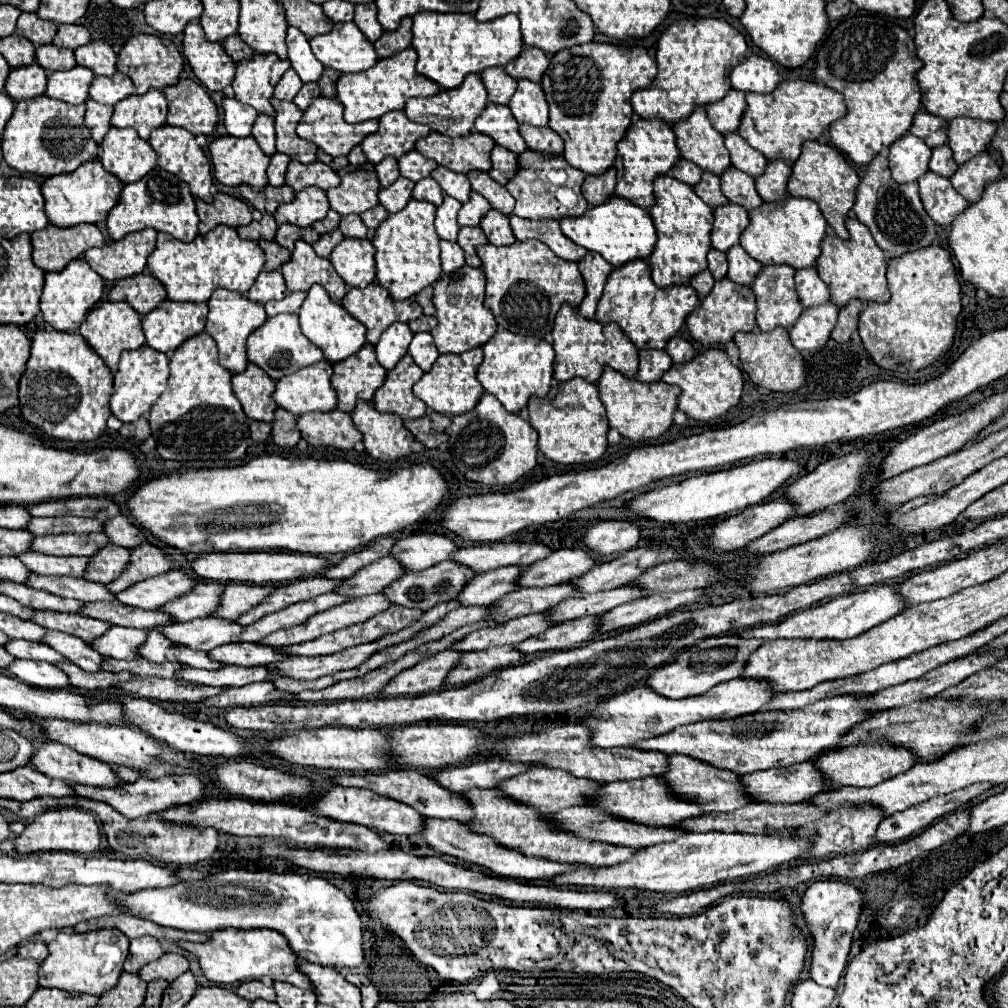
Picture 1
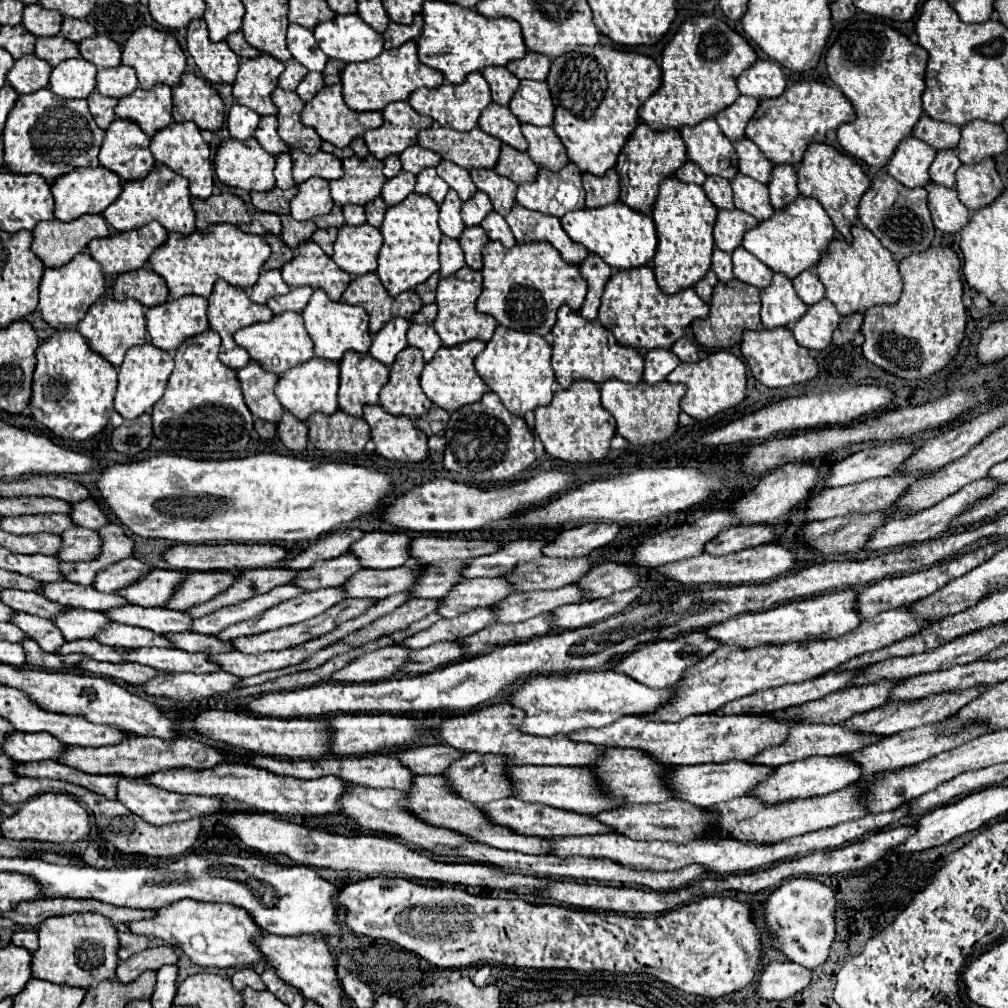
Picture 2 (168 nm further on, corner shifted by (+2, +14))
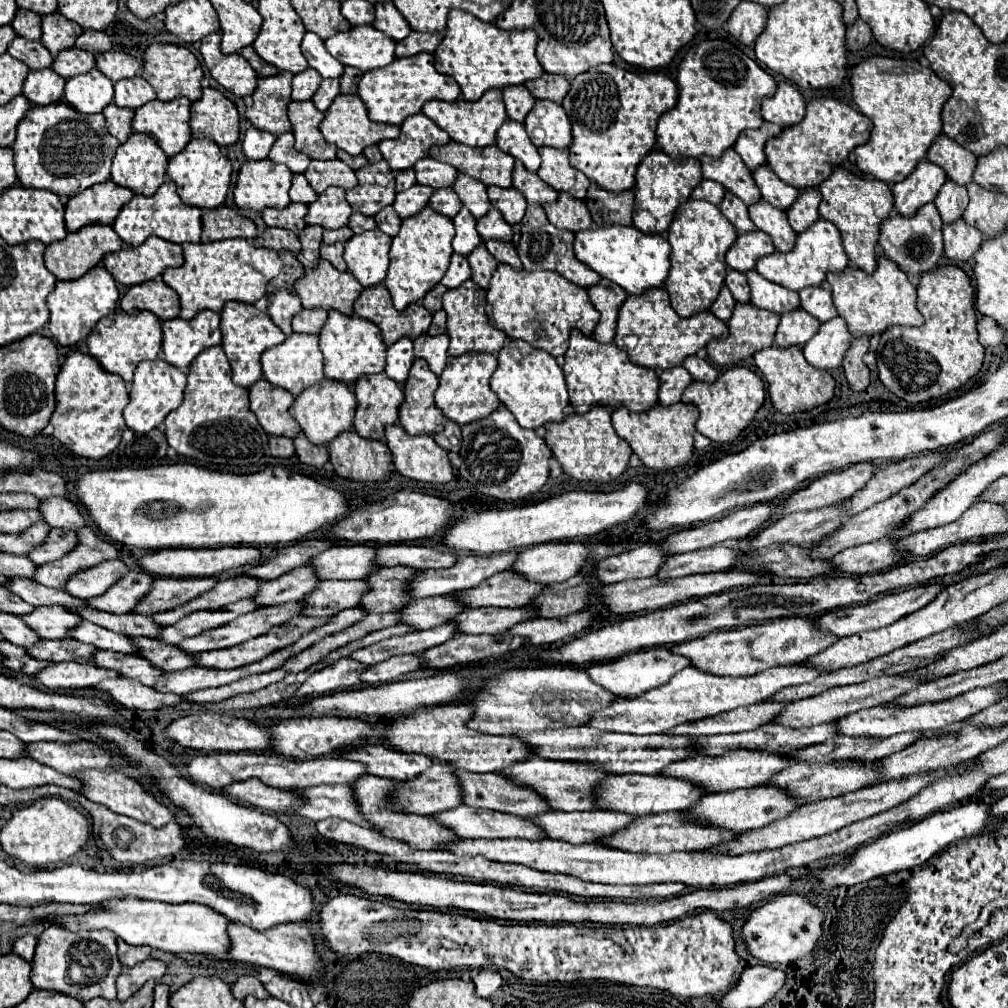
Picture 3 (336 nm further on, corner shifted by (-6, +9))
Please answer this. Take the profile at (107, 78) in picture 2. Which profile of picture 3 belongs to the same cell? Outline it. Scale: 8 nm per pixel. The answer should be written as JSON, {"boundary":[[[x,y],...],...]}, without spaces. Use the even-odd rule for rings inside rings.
{"boundary":[[[129,77],[129,79],[119,79],[115,83],[115,105],[119,107],[129,107],[129,109],[137,109],[141,105],[145,105],[147,101],[155,99],[155,91],[153,87],[143,79],[143,77]]]}

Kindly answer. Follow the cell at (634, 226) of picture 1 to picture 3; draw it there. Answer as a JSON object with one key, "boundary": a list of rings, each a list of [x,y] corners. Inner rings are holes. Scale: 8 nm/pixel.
{"boundary":[[[601,225],[575,233],[577,259],[633,295],[663,285],[669,273],[669,253],[671,247],[663,235],[643,233],[633,225]]]}

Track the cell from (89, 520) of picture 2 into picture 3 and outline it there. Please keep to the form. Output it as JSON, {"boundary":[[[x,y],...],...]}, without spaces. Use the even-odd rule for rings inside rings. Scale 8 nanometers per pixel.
{"boundary":[[[45,499],[41,501],[39,511],[43,511],[45,523],[49,523],[51,527],[79,531],[87,525],[87,515],[79,509],[77,503],[69,499]]]}

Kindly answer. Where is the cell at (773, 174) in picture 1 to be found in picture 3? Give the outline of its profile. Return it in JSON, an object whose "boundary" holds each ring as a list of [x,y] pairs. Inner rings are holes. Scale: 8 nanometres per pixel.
{"boundary":[[[809,187],[809,189],[801,189],[799,191],[799,197],[795,199],[795,203],[785,211],[787,213],[787,219],[789,219],[789,225],[793,227],[793,231],[801,233],[813,221],[819,219],[819,213],[817,213],[819,203],[821,203],[819,189]]]}

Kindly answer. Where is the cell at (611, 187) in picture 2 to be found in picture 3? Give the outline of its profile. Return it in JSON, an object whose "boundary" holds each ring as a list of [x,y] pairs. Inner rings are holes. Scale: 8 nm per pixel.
{"boundary":[[[591,183],[587,189],[585,203],[591,211],[593,223],[595,225],[605,225],[605,223],[631,223],[631,213],[633,213],[633,191],[623,191],[623,193],[611,193],[597,183]]]}

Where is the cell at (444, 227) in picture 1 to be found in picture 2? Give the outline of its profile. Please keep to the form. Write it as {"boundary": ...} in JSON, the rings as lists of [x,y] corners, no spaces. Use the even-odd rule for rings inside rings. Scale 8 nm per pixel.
{"boundary":[[[449,190],[445,202],[439,206],[439,228],[445,236],[453,238],[453,240],[459,240],[461,238],[461,230],[465,230],[465,224],[461,220],[461,200],[457,196],[457,192]]]}

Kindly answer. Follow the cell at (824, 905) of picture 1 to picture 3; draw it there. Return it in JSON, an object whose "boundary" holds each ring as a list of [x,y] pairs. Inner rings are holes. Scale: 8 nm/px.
{"boundary":[[[777,895],[773,901],[755,909],[743,925],[743,939],[749,953],[767,965],[787,965],[815,951],[823,939],[825,913],[803,895]]]}

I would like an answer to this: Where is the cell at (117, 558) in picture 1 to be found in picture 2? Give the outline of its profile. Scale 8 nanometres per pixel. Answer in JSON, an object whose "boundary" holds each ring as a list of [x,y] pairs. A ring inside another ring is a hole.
{"boundary":[[[69,528],[61,534],[61,554],[63,562],[89,562],[101,552],[101,538],[95,530],[87,528]]]}

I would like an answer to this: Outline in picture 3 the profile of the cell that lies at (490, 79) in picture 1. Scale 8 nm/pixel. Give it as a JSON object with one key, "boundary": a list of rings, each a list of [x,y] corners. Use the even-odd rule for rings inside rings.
{"boundary":[[[513,85],[513,87],[503,87],[503,101],[509,119],[523,123],[525,115],[533,109],[535,97],[523,85]]]}

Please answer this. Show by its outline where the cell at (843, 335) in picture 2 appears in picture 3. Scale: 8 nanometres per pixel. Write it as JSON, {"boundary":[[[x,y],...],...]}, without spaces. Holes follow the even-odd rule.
{"boundary":[[[861,335],[851,341],[849,351],[843,359],[843,371],[853,391],[863,391],[869,385],[869,369],[863,363],[863,355],[869,351],[869,337]]]}

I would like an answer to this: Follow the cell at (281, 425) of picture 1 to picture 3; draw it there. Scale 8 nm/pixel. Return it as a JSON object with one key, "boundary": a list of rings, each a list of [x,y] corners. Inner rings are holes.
{"boundary":[[[303,433],[295,435],[293,437],[293,443],[295,443],[295,453],[297,457],[305,463],[305,465],[313,465],[313,467],[323,467],[325,461],[329,459],[329,453],[327,453],[327,447],[325,445],[315,445],[311,443]]]}

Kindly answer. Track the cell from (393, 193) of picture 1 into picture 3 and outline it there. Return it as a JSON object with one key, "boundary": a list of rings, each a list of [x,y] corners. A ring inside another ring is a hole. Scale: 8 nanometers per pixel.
{"boundary":[[[415,183],[413,187],[397,193],[393,207],[395,207],[397,215],[401,215],[405,219],[405,217],[411,217],[411,215],[419,213],[427,205],[429,195],[433,195],[433,189],[431,187],[425,187],[425,185]]]}

